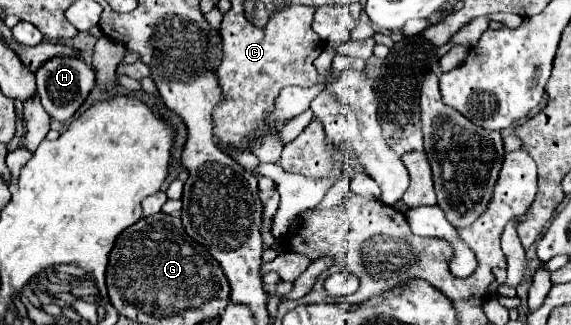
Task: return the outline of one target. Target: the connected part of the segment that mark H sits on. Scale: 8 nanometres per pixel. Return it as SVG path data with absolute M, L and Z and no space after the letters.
M54 56L46 60L38 70L36 70L36 84L38 84L38 94L42 98L44 110L60 122L66 122L68 118L74 116L74 112L80 108L80 104L86 100L94 86L94 70L76 56Z

